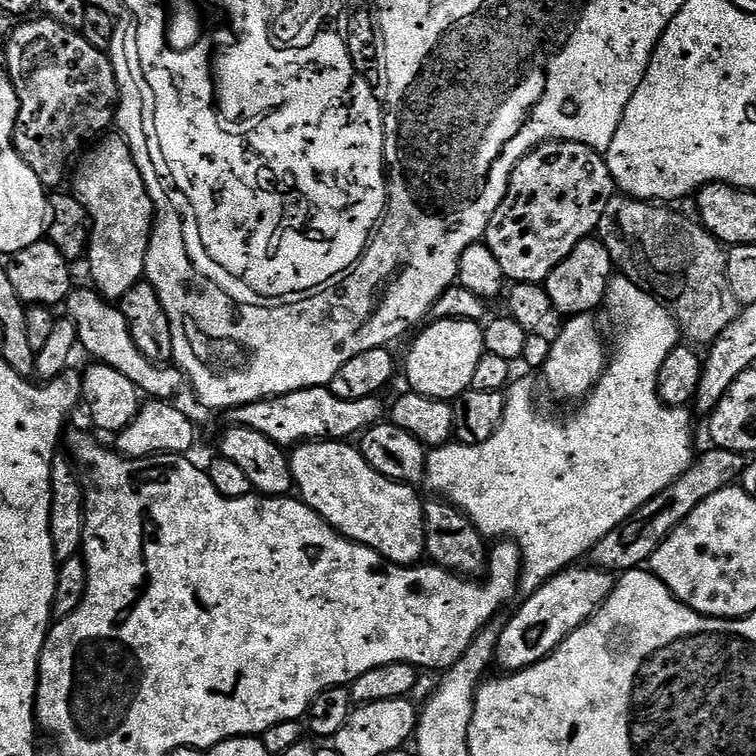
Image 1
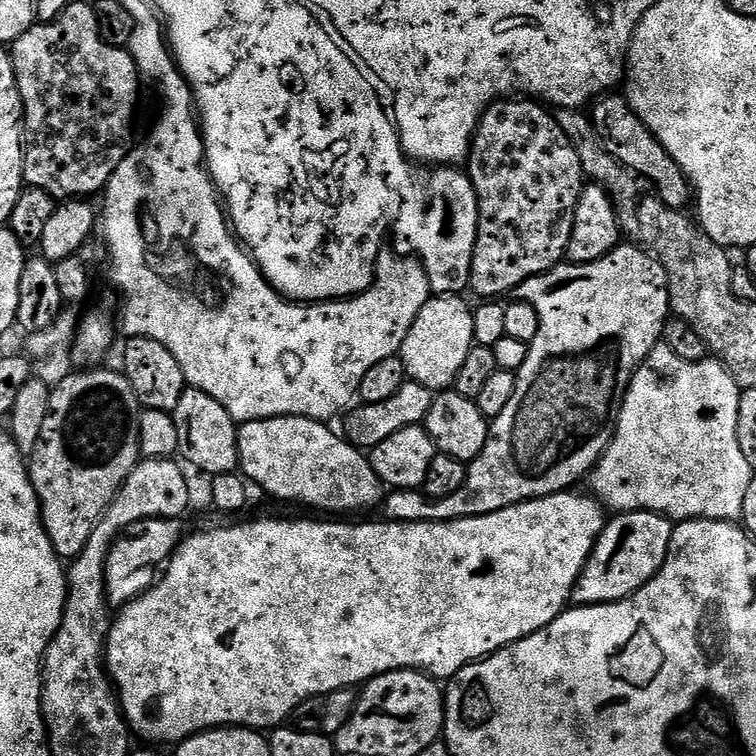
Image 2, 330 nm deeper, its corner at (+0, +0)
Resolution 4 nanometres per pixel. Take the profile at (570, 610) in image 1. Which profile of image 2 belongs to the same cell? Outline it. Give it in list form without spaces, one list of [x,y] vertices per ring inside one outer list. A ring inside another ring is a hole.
[[[621,512],[613,515],[604,525],[604,530],[578,582],[572,591],[571,603],[609,604],[633,596],[666,562],[674,524],[659,512]]]

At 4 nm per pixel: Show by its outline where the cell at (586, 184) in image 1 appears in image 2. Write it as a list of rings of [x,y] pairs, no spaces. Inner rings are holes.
[[[501,98],[484,111],[484,116],[480,119],[480,125],[476,128],[476,134],[472,137],[472,151],[468,153],[466,161],[466,171],[478,198],[478,210],[480,211],[480,221],[478,222],[478,234],[474,242],[474,254],[472,255],[472,265],[470,266],[470,282],[468,288],[476,291],[480,298],[504,298],[504,295],[515,293],[516,288],[526,282],[532,276],[541,276],[543,272],[549,272],[565,259],[570,234],[574,230],[574,214],[578,206],[580,191],[586,186],[586,177],[582,170],[582,162],[578,162],[578,154],[566,138],[566,134],[560,129],[560,123],[556,121],[555,115],[543,103],[532,98]]]

